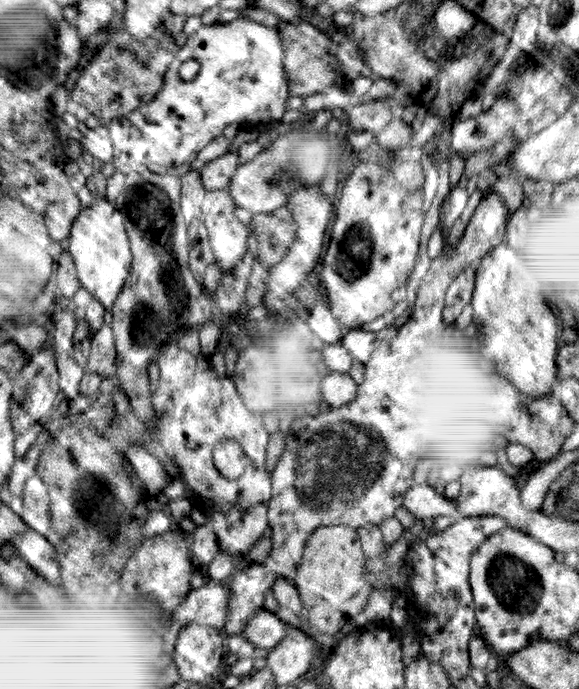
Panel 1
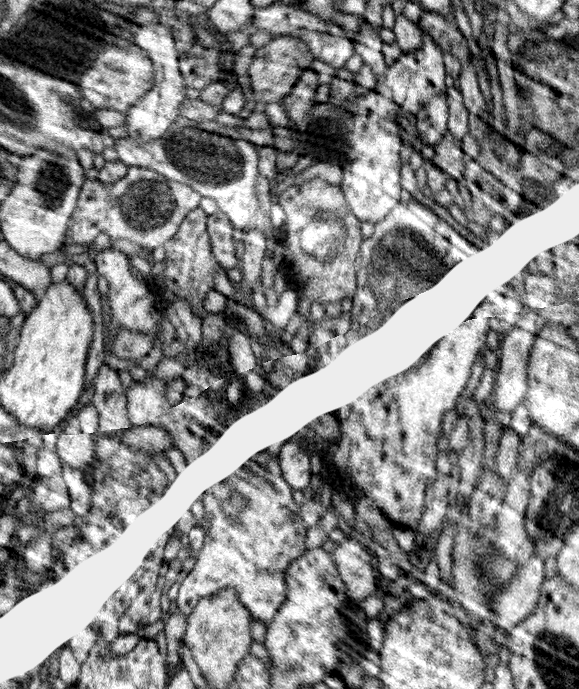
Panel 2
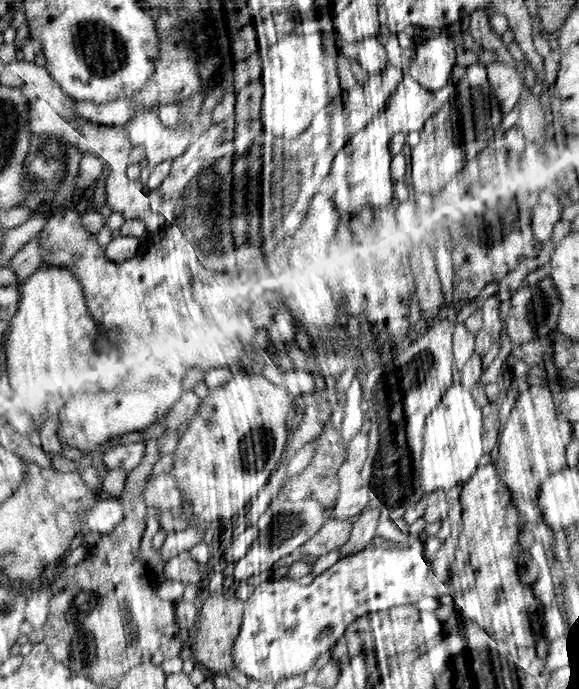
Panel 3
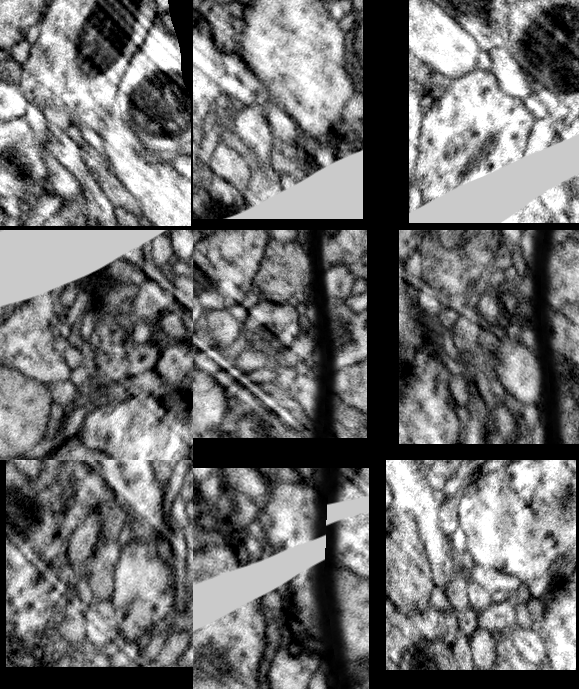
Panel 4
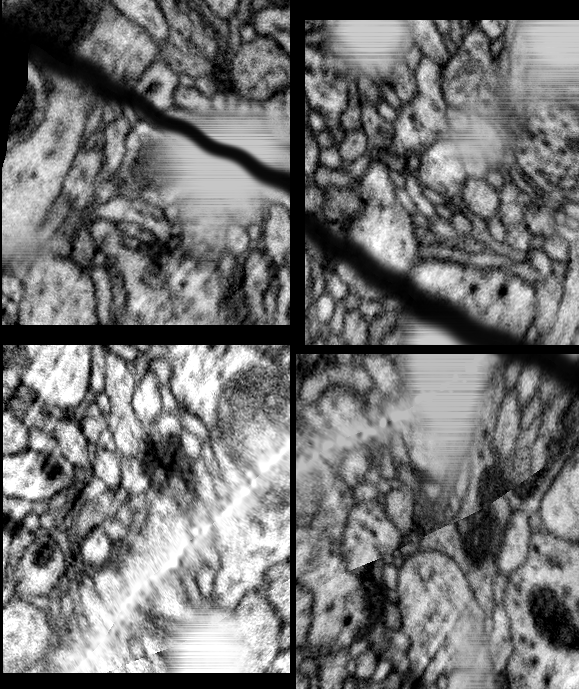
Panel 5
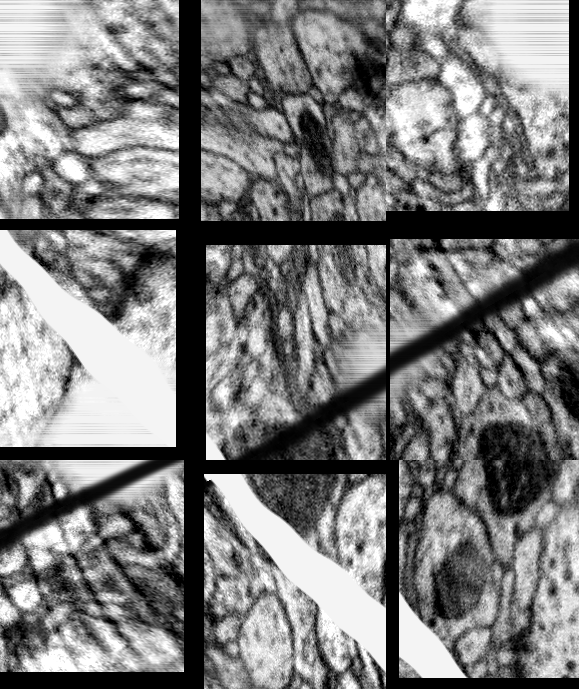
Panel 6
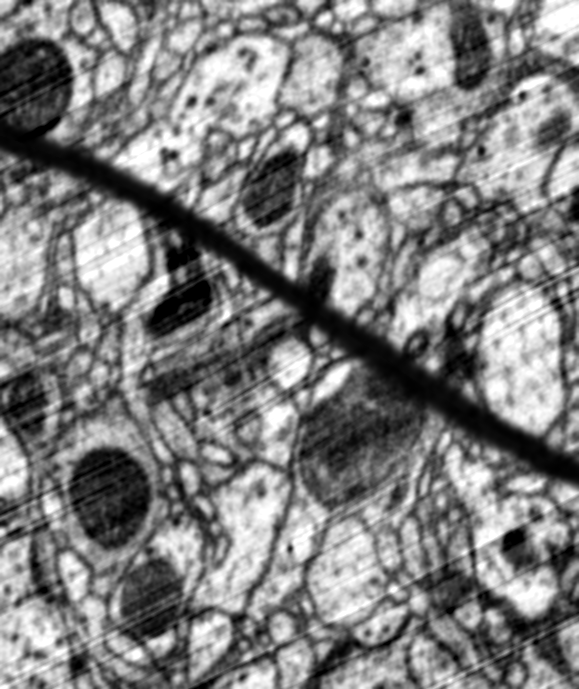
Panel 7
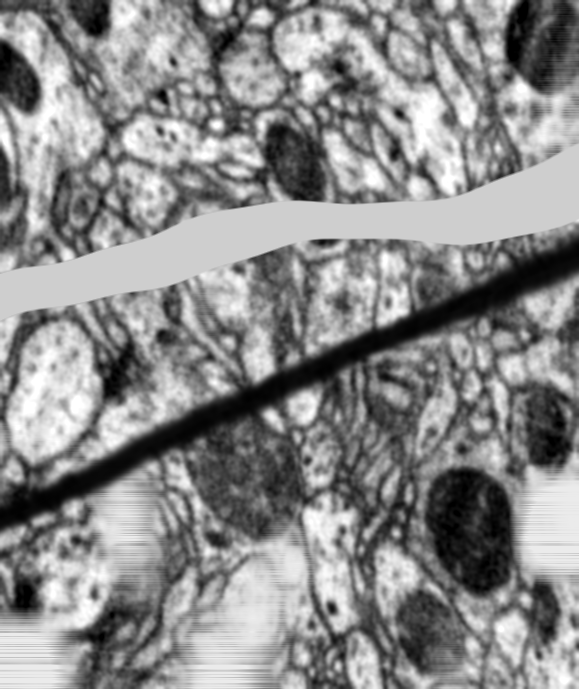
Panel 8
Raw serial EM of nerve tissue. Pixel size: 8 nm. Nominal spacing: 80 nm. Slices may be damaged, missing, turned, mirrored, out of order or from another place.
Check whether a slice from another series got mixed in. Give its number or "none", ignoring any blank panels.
none

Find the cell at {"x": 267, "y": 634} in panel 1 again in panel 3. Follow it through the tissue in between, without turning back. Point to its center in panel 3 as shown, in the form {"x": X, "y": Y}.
{"x": 372, "y": 56}

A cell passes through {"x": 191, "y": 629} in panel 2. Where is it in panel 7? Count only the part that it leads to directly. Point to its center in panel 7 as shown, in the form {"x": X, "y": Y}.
{"x": 346, "y": 583}

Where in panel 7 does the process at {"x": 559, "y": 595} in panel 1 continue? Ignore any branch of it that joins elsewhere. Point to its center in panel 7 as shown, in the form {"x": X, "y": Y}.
{"x": 520, "y": 549}

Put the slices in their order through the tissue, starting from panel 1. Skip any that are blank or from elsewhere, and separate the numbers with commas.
1, 3, 7, 8, 6, 4, 5, 2

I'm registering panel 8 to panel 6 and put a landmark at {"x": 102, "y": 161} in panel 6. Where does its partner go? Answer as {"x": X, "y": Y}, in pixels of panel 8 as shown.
{"x": 115, "y": 172}

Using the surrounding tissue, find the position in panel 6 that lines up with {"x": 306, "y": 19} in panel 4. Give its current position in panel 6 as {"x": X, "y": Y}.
{"x": 7, "y": 352}

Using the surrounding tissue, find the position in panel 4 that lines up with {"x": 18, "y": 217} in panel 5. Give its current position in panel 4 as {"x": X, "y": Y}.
{"x": 163, "y": 201}

